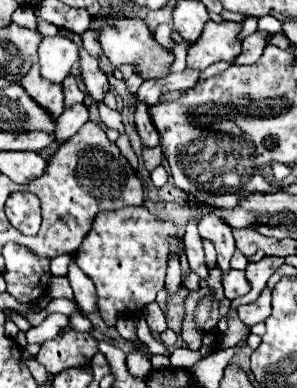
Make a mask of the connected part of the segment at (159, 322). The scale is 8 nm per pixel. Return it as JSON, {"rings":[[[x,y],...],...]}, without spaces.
{"rings":[[[156,302],[149,304],[144,311],[144,318],[152,332],[161,333],[168,328],[165,316]]]}

